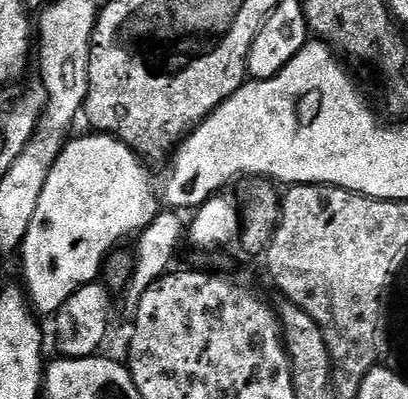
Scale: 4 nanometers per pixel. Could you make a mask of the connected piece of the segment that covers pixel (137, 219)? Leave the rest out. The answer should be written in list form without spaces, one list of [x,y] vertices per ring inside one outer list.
[[[110,134],[90,135],[68,139],[64,144],[57,162],[53,162],[53,170],[49,170],[49,178],[45,178],[41,198],[37,198],[37,210],[33,210],[29,230],[23,239],[22,283],[32,309],[40,317],[50,317],[58,312],[81,286],[96,283],[104,271],[107,257],[122,245],[119,243],[126,236],[138,237],[161,212],[155,184],[146,166],[139,164],[140,157],[132,148]]]

